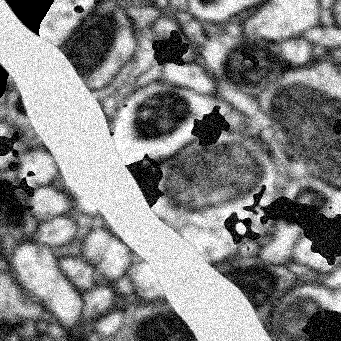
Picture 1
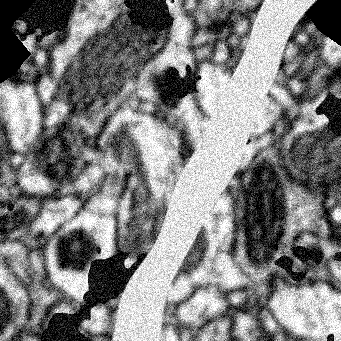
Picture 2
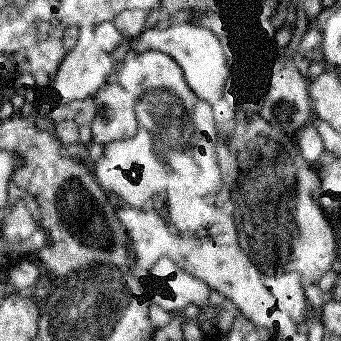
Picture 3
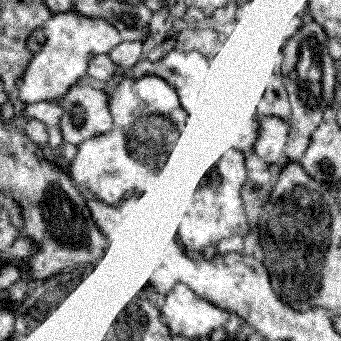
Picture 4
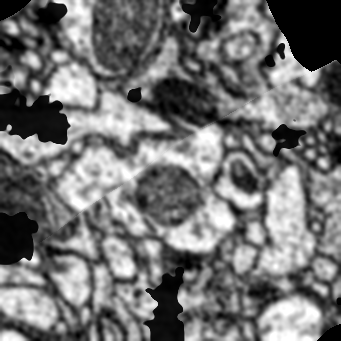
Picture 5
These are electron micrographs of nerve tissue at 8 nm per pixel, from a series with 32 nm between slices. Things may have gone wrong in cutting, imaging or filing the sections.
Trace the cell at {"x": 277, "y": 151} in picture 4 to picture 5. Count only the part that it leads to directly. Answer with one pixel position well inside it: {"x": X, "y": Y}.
{"x": 120, "y": 261}

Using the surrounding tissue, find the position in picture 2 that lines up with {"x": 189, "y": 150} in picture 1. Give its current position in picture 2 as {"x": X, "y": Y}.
{"x": 123, "y": 238}

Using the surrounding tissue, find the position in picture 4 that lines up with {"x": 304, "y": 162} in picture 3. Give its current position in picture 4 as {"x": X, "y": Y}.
{"x": 340, "y": 210}

